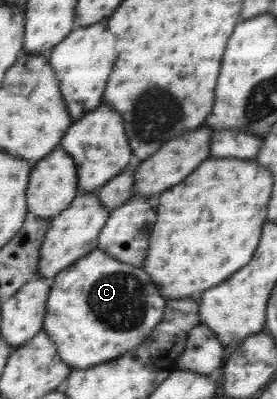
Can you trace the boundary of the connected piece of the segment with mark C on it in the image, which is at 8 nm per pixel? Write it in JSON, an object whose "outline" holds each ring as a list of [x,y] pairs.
{"outline":[[[95,248],[50,283],[43,329],[71,370],[119,359],[139,347],[161,321],[166,301],[142,267],[121,263]]]}

